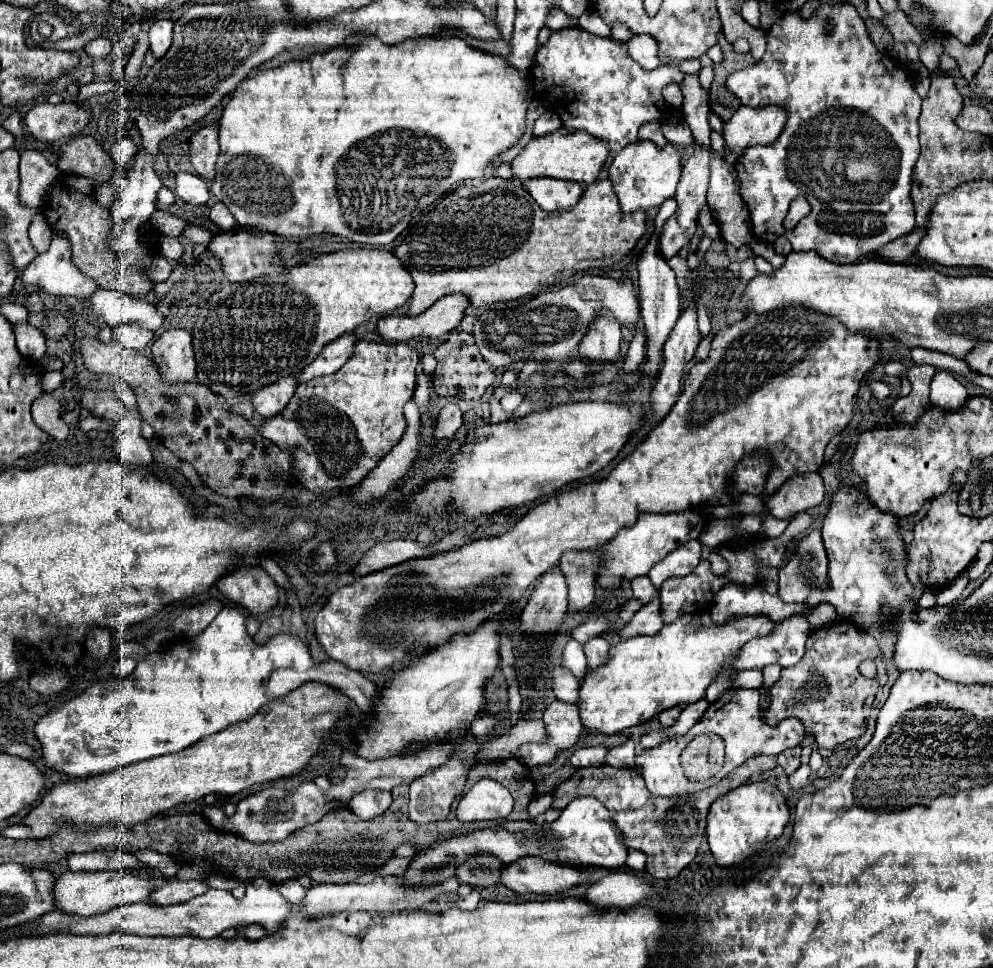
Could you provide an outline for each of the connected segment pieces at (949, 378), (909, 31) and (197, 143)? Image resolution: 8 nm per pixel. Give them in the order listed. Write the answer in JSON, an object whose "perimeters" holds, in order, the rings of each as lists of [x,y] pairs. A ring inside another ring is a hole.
{"perimeters":[[[[947,371],[935,373],[931,381],[931,403],[943,411],[957,411],[967,401],[965,387]]],[[[899,11],[885,13],[885,17],[881,19],[881,25],[893,35],[895,41],[903,41],[903,43],[911,41],[911,43],[915,43],[917,47],[923,43],[921,33],[909,23],[909,19],[903,15],[903,11],[901,11],[901,13],[899,13]]],[[[217,125],[203,127],[191,137],[191,163],[197,175],[205,179],[215,177],[215,161],[219,157],[219,143],[217,143]]]]}

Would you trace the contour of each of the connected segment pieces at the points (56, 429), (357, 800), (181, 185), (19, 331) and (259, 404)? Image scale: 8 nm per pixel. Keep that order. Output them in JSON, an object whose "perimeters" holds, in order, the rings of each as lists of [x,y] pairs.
{"perimeters":[[[[41,393],[33,401],[31,413],[33,413],[33,421],[43,431],[47,431],[51,437],[67,439],[69,429],[67,429],[67,423],[61,419],[61,403],[53,393],[51,395],[49,393]]],[[[363,791],[361,795],[355,795],[349,803],[349,809],[359,815],[361,819],[373,819],[375,815],[381,815],[389,809],[393,797],[389,791]]],[[[179,173],[177,175],[177,197],[181,197],[185,203],[191,205],[205,205],[209,201],[209,187],[207,183],[191,173]]],[[[27,321],[25,323],[15,323],[11,325],[13,327],[13,333],[15,333],[15,339],[17,339],[17,349],[19,353],[29,359],[29,357],[43,357],[45,351],[47,351],[47,339],[43,337],[43,333],[29,325]]],[[[289,377],[289,379],[279,379],[277,383],[271,383],[271,385],[261,388],[261,391],[257,391],[251,399],[253,409],[263,419],[275,417],[277,413],[281,413],[285,409],[285,405],[293,397],[297,385],[299,385],[297,377]]]]}

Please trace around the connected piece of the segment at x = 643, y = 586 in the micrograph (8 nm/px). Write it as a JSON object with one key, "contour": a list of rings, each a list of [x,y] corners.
{"contour":[[[637,577],[637,579],[633,579],[631,587],[633,587],[633,597],[639,597],[639,601],[643,605],[647,605],[655,597],[655,593],[657,593],[657,589],[653,587],[653,583],[651,583],[649,577]]]}

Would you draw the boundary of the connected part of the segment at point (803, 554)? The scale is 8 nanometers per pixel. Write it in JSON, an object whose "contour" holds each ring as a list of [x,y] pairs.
{"contour":[[[813,529],[801,539],[799,549],[779,569],[779,597],[787,603],[805,601],[813,587],[827,581],[827,555],[821,531]]]}

